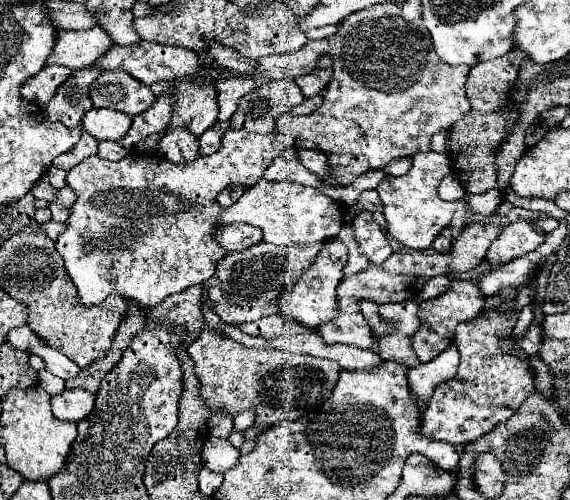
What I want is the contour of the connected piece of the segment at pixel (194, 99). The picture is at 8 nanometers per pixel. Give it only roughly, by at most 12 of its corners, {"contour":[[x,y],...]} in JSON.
{"contour":[[212,82],[152,84],[156,96],[174,92],[170,128],[196,138],[216,124]]}

